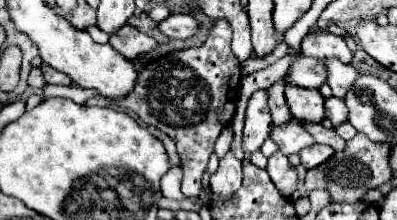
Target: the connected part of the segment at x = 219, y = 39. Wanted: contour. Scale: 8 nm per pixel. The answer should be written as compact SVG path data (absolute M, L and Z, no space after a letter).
M215 19L203 45L171 51L149 61L137 71L137 81L131 93L119 99L109 97L117 107L135 111L143 123L161 129L175 141L181 157L181 192L185 197L197 197L201 193L203 173L213 153L215 139L235 115L235 89L241 85L241 63L231 51L231 35L233 29L227 19Z

